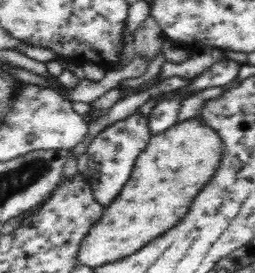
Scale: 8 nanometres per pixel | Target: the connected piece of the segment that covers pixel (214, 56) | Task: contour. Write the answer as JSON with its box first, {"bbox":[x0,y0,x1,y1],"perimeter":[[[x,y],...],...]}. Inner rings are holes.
{"bbox":[157,49,225,80],"perimeter":[[[220,49],[206,50],[206,52],[194,52],[187,60],[181,63],[170,63],[165,61],[162,64],[160,72],[157,74],[157,80],[170,77],[190,78],[197,77],[202,72],[206,72],[212,64],[220,62],[225,58],[225,53]]]}

